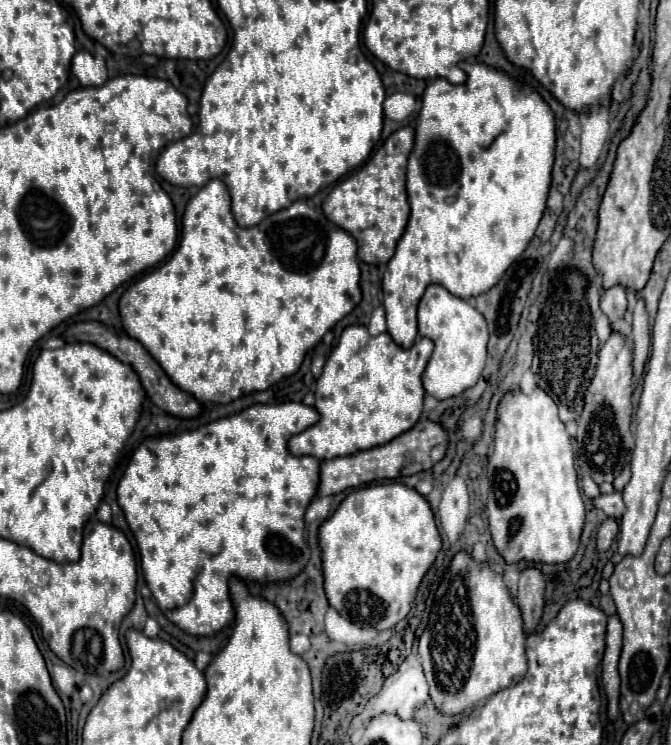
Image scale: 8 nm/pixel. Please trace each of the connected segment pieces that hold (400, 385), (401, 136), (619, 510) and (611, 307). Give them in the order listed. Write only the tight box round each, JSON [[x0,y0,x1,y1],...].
[[288,325,432,461],[322,127,414,265],[592,493,624,519],[600,285,630,333]]

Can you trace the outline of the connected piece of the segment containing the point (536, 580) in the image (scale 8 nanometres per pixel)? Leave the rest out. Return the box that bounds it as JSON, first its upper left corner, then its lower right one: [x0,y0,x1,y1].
[516,567,544,633]

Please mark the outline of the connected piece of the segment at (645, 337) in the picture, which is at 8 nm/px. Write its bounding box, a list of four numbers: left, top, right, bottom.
[632,299,650,381]

